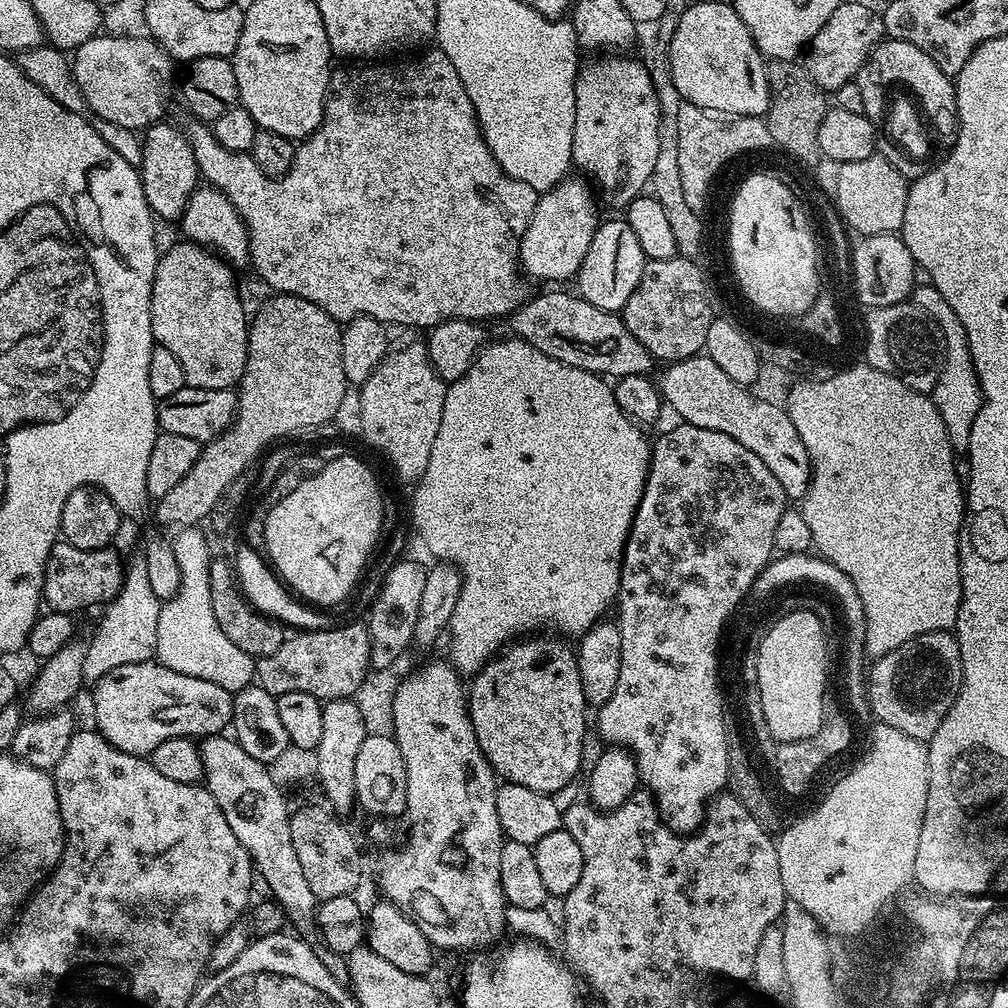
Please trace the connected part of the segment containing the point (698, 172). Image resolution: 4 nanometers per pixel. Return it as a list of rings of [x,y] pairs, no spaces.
[[[683,101],[678,109],[678,174],[681,175],[682,193],[690,210],[703,213],[708,200],[708,187],[716,176],[716,171],[727,160],[740,156],[743,152],[760,152],[773,147],[767,121],[758,116],[725,117],[705,111]]]

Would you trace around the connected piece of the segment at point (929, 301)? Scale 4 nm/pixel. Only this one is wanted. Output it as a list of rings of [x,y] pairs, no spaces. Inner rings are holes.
[[[932,284],[913,288],[910,300],[940,327],[938,336],[944,347],[944,365],[940,368],[938,382],[932,387],[930,395],[938,414],[942,414],[942,422],[946,426],[946,434],[950,438],[953,451],[958,454],[965,453],[974,418],[978,418],[978,410],[985,401],[980,392],[974,362],[970,358],[966,330],[962,330],[962,322],[958,322],[958,314],[954,314],[950,302],[946,302],[946,298],[942,298],[942,294],[938,294],[938,290]]]

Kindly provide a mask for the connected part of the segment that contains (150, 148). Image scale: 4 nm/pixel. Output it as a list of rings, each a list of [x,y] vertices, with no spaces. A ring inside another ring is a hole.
[[[157,122],[143,133],[138,171],[142,190],[146,194],[146,202],[153,217],[160,222],[176,222],[184,215],[202,177],[187,135],[181,129],[179,132],[174,125],[164,123]]]

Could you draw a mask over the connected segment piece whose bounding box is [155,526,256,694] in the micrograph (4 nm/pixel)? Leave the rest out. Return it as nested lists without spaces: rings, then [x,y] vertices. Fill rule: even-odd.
[[[196,526],[182,528],[171,537],[174,558],[178,558],[180,585],[171,600],[161,603],[155,659],[170,670],[178,670],[178,674],[190,674],[190,678],[214,682],[235,694],[253,683],[256,660],[238,650],[238,646],[222,634],[222,626],[218,626],[218,618],[214,618],[208,573],[214,556],[208,553],[208,544],[200,530]]]

